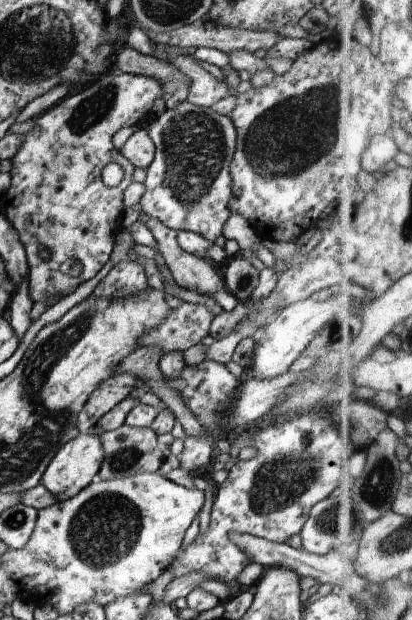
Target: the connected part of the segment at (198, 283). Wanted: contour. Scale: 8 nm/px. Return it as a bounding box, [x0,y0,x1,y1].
[146,218,225,295]

